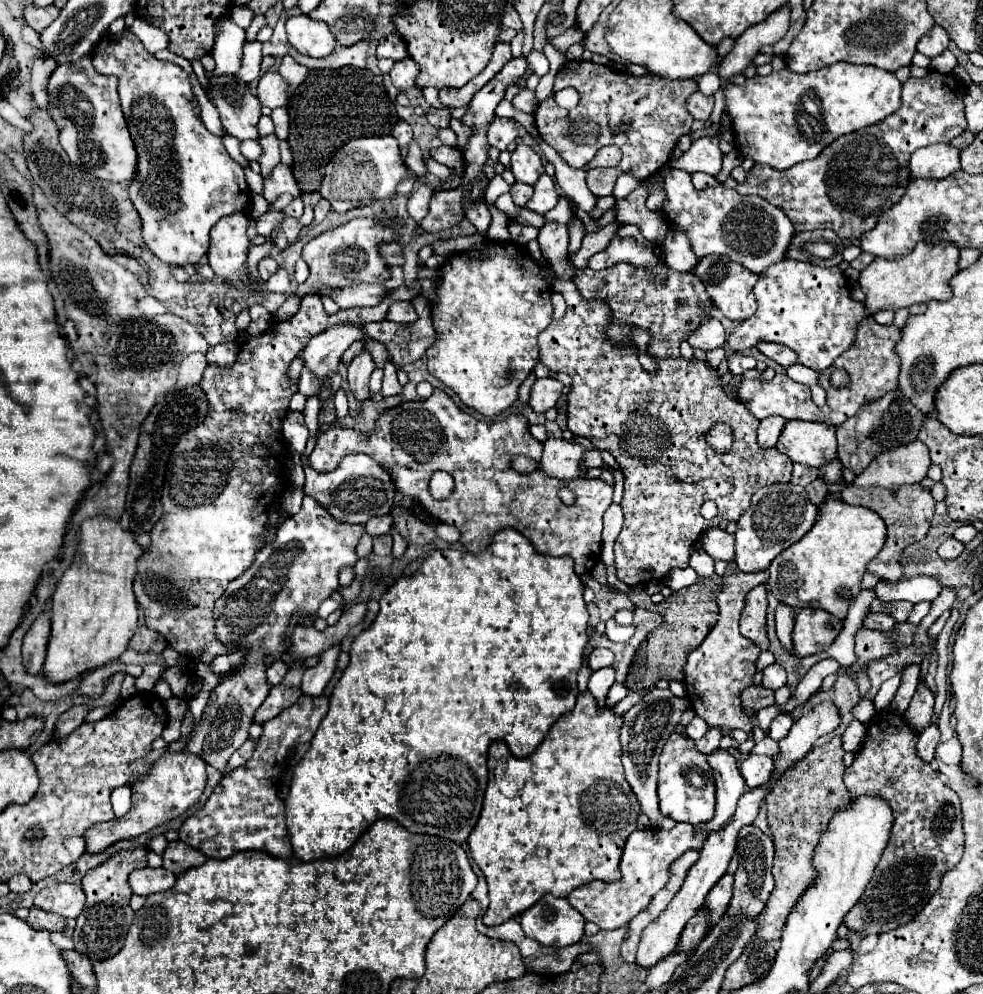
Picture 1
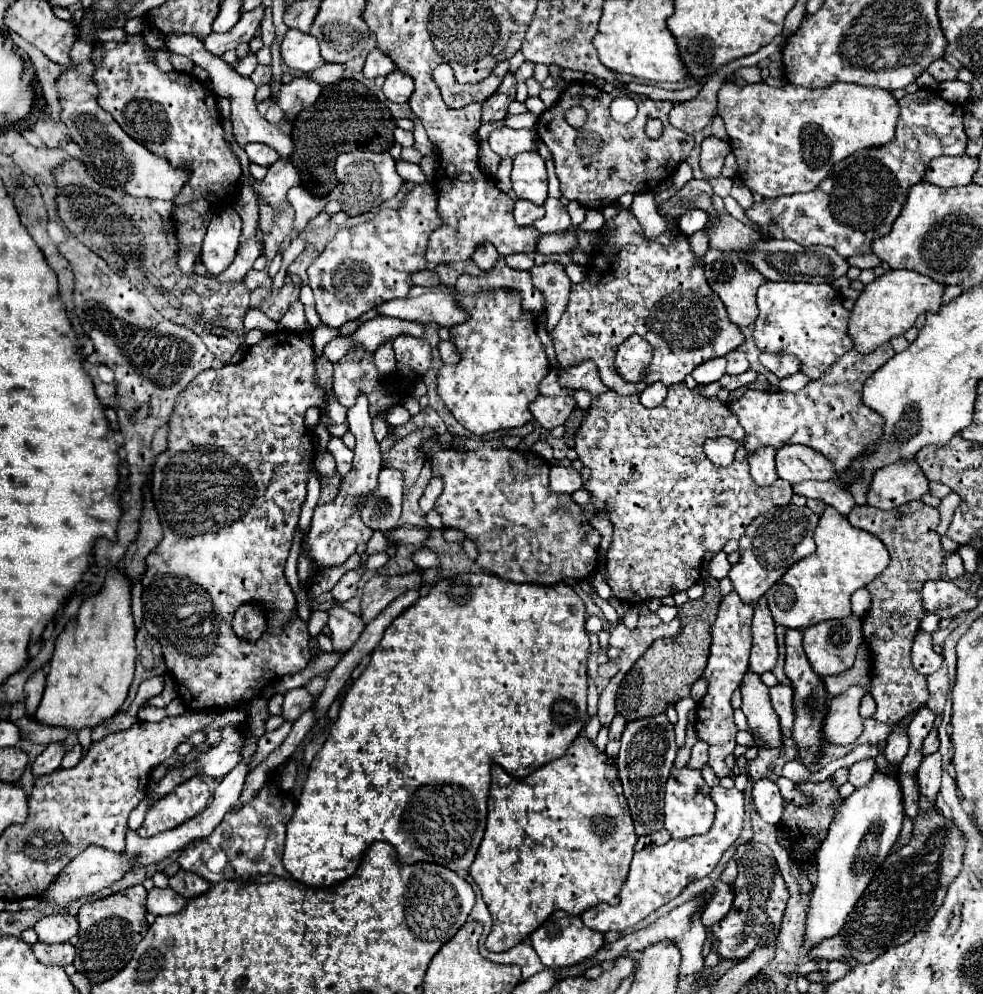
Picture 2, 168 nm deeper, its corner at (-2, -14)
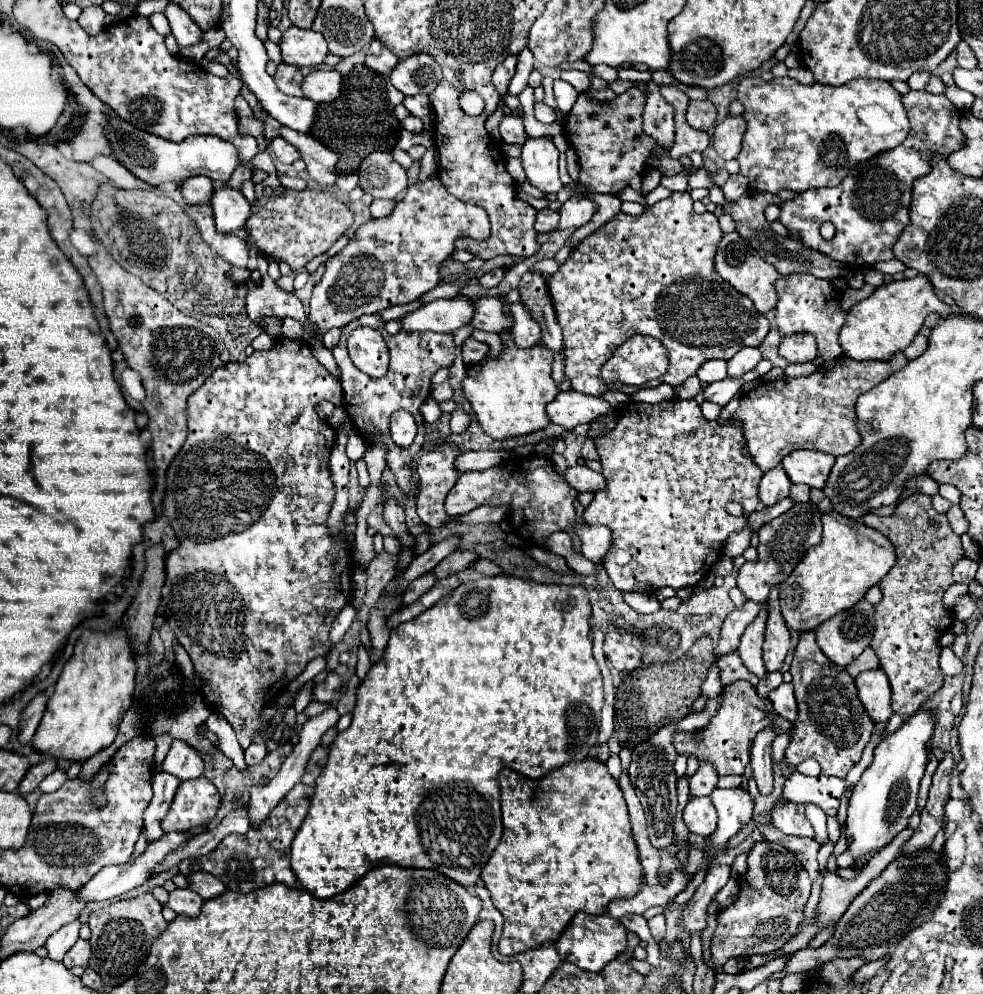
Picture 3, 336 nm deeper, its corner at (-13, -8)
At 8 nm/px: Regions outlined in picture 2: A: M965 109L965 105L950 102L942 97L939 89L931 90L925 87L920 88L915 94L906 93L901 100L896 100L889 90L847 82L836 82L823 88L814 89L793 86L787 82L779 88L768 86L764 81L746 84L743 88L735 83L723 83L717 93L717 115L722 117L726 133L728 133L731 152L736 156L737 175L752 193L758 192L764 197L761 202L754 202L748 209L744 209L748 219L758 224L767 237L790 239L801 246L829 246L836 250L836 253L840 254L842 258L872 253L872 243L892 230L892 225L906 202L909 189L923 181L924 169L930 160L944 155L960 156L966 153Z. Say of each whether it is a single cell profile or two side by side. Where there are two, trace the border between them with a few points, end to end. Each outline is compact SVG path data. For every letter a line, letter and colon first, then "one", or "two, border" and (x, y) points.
A: two, border (898, 100), (899, 115), (891, 140), (847, 155), (812, 189), (764, 198)

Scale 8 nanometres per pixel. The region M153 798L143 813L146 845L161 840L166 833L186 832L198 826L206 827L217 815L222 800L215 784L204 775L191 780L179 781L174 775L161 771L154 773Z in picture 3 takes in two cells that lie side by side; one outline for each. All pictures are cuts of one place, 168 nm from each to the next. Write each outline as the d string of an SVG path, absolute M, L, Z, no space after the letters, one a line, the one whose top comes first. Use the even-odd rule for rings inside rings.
M164 771L154 773L151 782L153 798L143 813L146 845L155 843L165 836L166 832L161 829L160 822L166 816L180 783L179 778Z
M204 775L191 780L180 781L173 802L166 816L160 822L161 829L166 833L177 833L186 832L190 828L198 826L206 827L217 815L220 805L222 805L222 800L217 787Z

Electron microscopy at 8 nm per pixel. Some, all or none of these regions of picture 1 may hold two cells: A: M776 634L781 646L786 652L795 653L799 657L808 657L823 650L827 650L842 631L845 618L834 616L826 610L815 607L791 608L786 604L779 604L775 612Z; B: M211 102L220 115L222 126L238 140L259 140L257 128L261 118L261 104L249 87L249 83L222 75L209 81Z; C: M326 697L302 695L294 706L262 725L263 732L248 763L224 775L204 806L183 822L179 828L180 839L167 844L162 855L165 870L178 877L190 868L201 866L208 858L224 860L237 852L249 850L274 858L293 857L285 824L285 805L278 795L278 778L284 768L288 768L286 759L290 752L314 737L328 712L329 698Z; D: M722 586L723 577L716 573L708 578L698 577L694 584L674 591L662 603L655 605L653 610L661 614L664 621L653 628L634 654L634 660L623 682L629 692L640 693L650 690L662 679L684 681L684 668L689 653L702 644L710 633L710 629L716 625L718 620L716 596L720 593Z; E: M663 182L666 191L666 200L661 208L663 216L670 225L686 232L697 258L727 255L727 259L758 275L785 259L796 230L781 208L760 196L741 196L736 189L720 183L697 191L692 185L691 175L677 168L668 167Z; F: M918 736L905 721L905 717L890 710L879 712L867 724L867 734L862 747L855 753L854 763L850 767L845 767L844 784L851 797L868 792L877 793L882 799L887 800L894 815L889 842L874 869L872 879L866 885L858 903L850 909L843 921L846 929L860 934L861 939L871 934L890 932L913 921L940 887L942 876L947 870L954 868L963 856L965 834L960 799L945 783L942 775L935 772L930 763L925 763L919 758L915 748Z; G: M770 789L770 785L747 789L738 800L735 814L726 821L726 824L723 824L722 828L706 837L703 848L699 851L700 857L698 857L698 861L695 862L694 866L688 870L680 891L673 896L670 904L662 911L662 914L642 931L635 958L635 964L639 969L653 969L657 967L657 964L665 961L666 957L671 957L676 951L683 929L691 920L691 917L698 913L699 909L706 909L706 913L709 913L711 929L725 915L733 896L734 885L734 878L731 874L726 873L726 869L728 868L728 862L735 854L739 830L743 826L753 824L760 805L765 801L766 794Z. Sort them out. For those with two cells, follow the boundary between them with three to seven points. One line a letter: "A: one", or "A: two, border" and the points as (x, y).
A: two, border (799, 609), (791, 632), (794, 652)
B: one
C: two, border (179, 840), (200, 851), (207, 858)
D: one
E: one
F: one
G: two, border (727, 873), (724, 873), (707, 892), (703, 908)

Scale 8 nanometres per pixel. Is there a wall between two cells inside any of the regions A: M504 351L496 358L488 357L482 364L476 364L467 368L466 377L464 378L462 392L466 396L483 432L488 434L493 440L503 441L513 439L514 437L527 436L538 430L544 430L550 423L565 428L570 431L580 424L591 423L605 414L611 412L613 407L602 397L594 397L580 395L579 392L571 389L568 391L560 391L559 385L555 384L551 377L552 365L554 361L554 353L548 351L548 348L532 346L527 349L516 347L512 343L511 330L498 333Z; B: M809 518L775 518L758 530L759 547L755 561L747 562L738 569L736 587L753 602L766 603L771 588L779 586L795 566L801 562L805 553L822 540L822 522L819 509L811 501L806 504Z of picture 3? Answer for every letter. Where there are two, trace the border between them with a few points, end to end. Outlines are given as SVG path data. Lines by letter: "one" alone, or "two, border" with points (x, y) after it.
A: two, border (559, 390), (545, 407), (551, 422)
B: one

